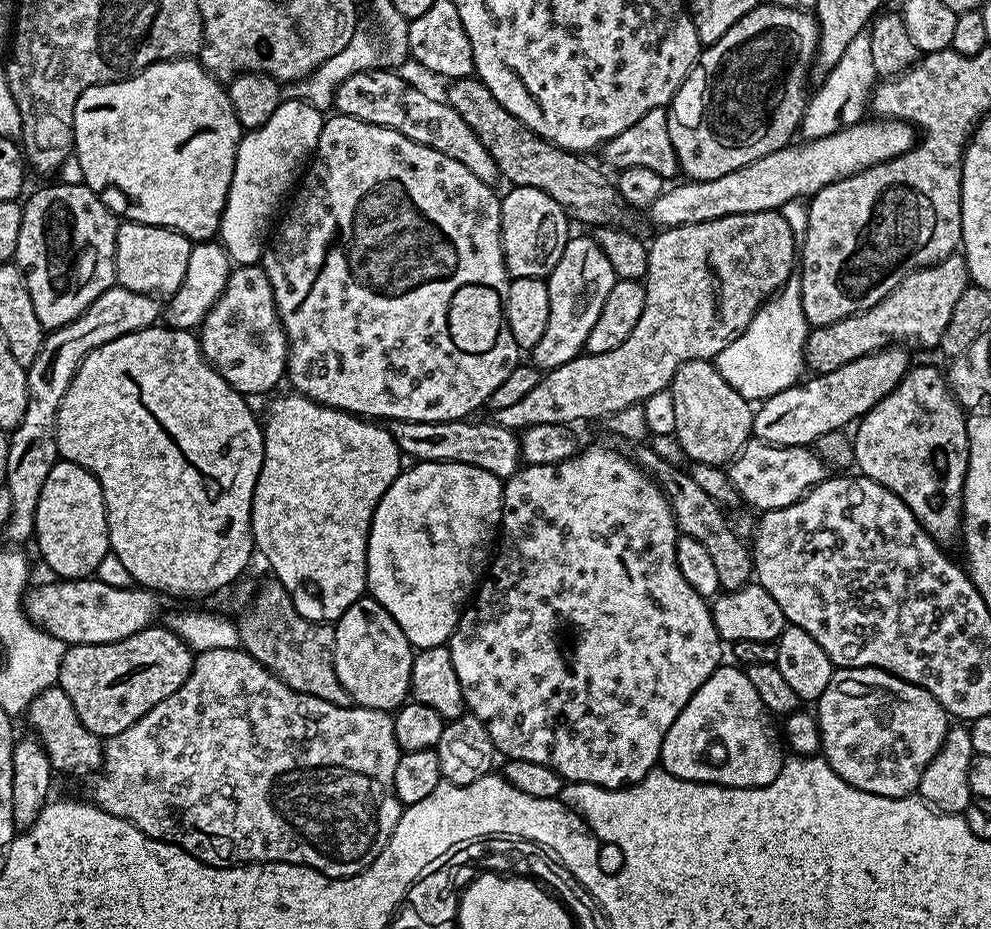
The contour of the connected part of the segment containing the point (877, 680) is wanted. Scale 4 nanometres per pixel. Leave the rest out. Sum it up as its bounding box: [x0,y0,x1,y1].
[814,668,950,798]

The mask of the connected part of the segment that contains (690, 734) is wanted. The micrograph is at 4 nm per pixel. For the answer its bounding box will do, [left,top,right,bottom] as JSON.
[658,667,786,788]

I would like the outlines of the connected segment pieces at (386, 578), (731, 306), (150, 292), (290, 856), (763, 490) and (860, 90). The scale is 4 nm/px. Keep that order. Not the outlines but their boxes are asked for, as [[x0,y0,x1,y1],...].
[[368,462,504,649],[495,210,798,430],[116,222,193,298],[91,648,402,876],[726,438,826,513],[799,31,878,141]]

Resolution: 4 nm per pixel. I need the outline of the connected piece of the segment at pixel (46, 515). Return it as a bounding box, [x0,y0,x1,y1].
[34,459,110,580]

